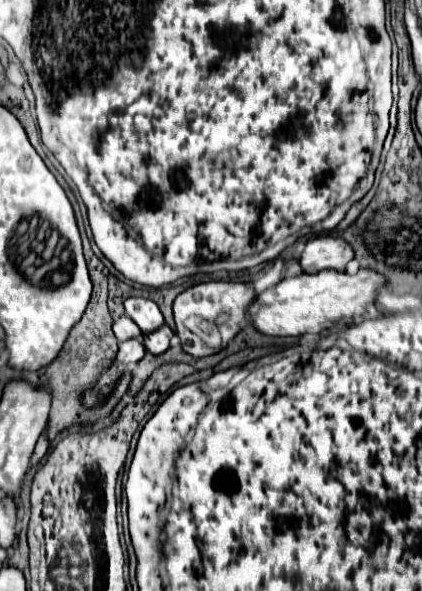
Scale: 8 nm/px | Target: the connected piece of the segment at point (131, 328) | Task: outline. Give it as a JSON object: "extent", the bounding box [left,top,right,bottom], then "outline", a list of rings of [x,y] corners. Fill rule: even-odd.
{"extent":[113,315,141,341],"outline":[[[121,315],[121,317],[113,323],[113,331],[115,331],[115,337],[117,337],[119,341],[141,337],[139,327],[137,327],[131,319],[127,319],[127,315]]]}

